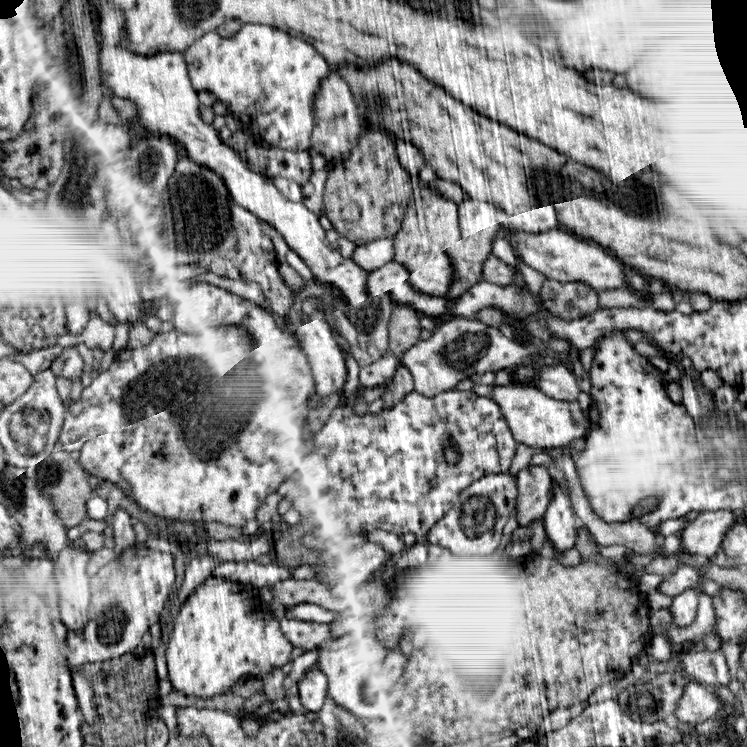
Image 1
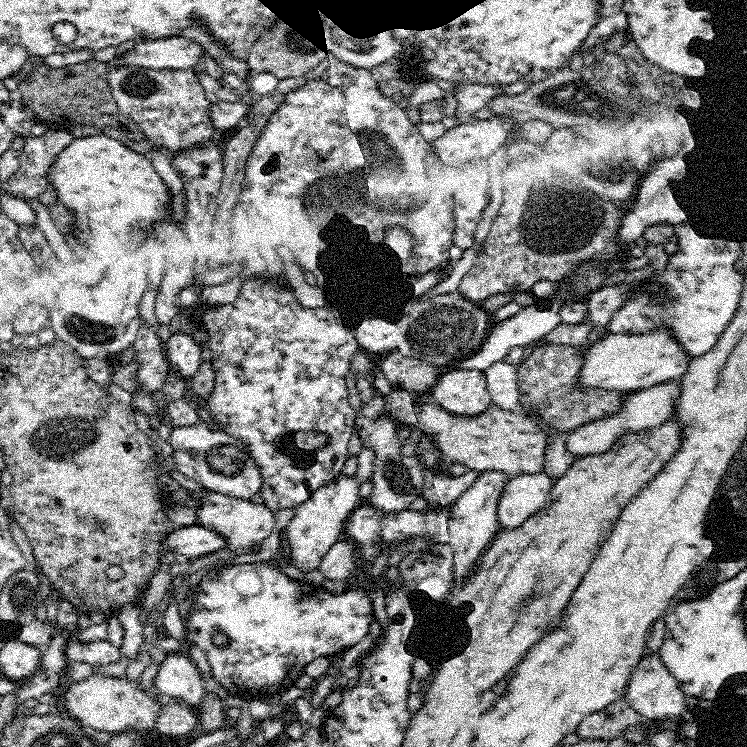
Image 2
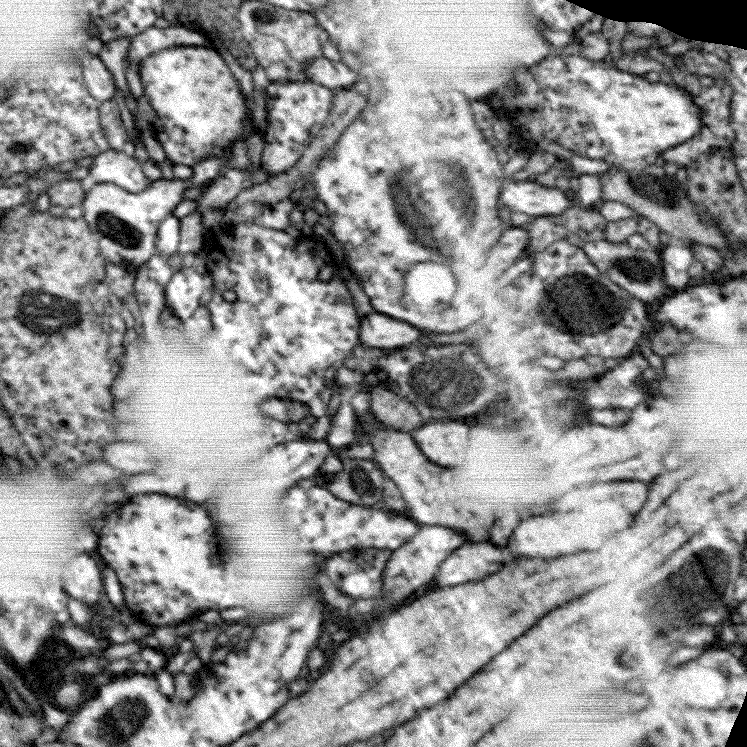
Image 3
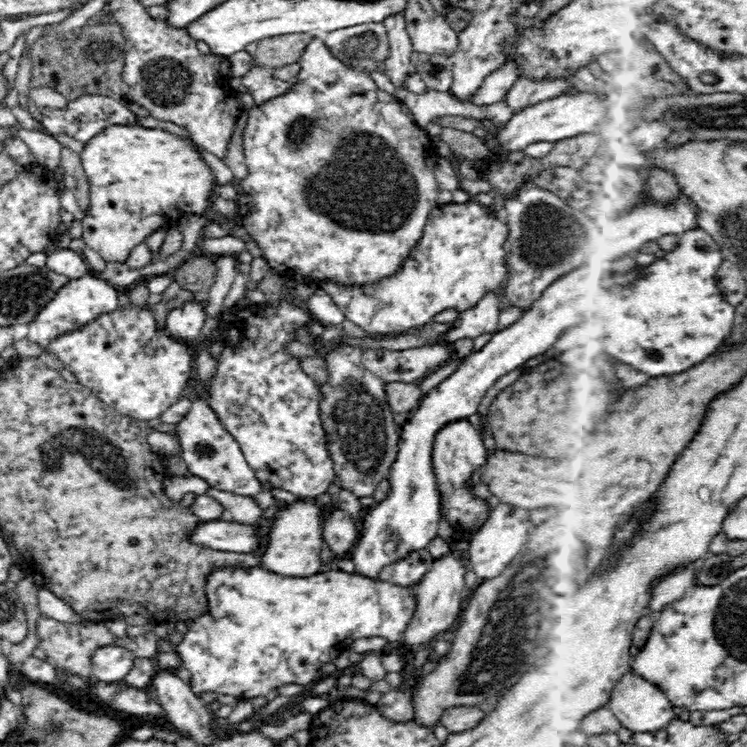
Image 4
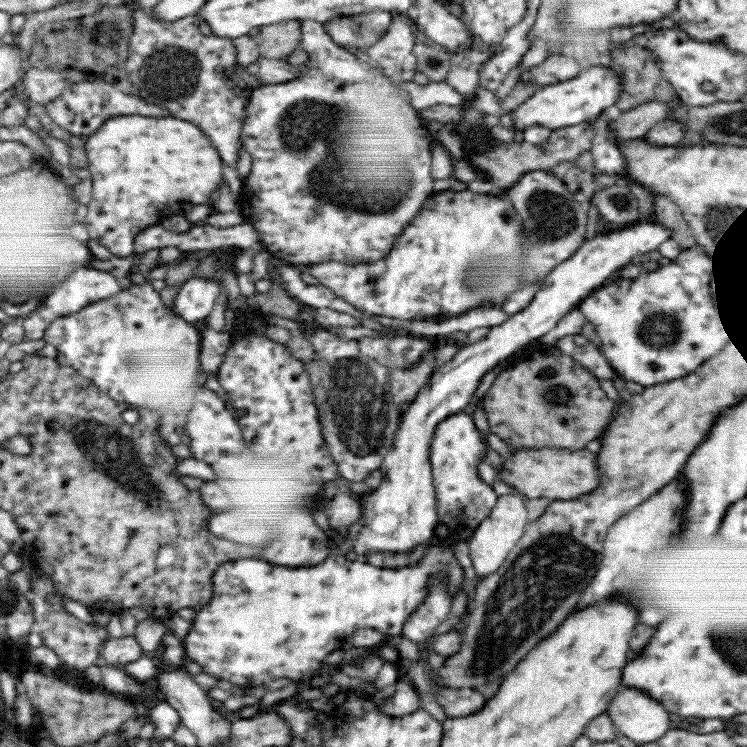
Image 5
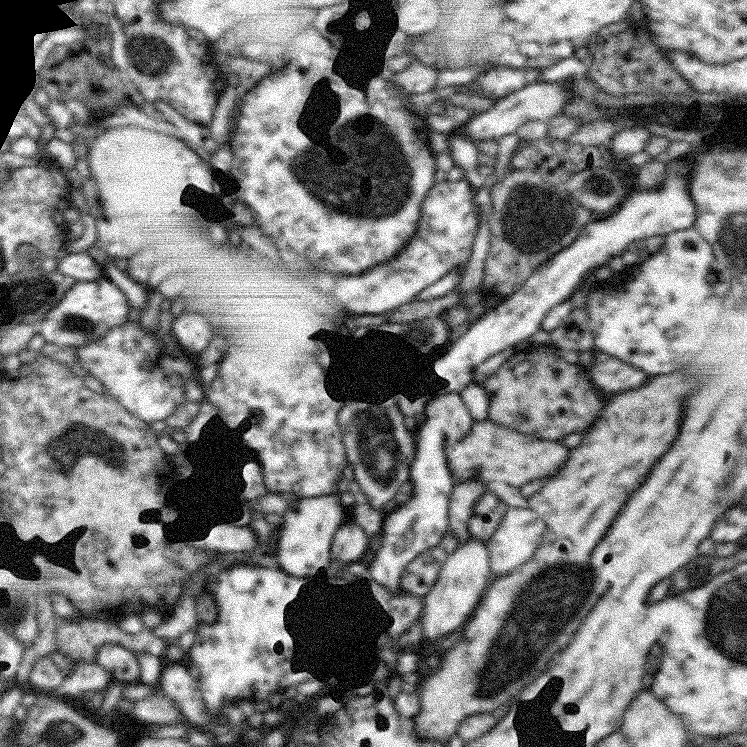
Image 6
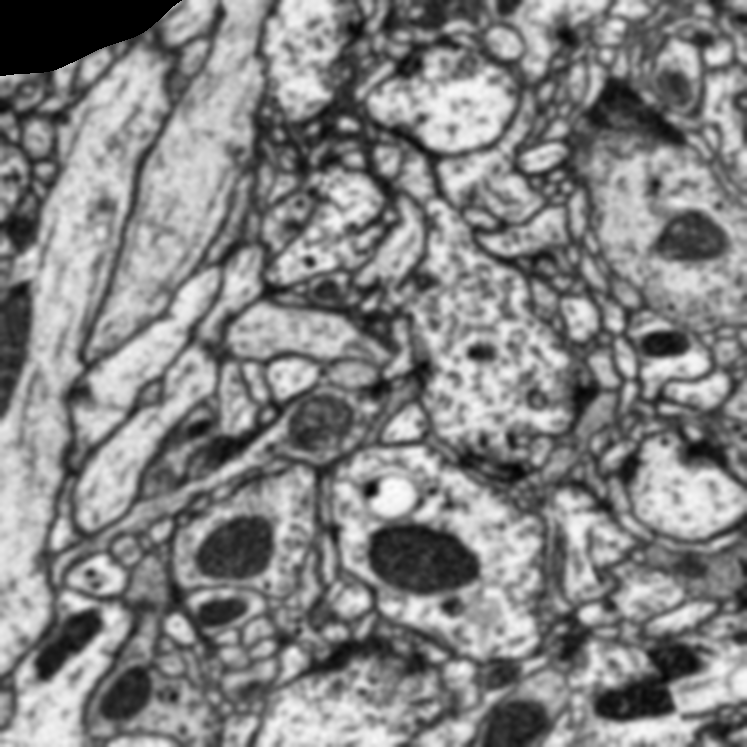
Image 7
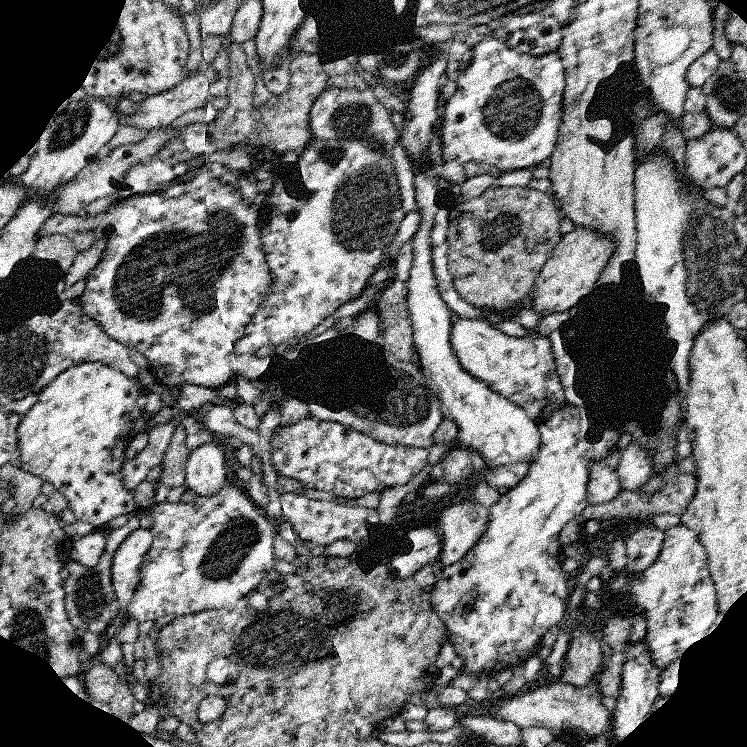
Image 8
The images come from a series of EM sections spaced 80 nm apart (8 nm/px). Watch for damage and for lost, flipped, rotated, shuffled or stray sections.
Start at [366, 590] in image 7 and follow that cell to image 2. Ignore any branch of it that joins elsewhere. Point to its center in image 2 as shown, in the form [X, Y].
[482, 138]

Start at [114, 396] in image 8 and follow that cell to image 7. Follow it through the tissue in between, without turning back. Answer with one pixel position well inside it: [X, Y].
[681, 488]

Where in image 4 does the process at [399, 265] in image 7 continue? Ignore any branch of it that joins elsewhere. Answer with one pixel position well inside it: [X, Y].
[294, 549]

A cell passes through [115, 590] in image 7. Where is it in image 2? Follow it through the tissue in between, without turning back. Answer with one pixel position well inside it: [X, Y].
[703, 274]

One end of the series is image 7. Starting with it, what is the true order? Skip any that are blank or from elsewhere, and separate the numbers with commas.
7, 3, 2, 1, 6, 4, 5, 8

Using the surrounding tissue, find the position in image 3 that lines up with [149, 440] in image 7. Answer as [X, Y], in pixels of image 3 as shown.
[591, 449]

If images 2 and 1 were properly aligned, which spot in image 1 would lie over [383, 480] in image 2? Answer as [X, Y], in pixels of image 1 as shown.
[481, 354]

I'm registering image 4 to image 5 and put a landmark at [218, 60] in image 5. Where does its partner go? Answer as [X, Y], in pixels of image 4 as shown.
[217, 70]

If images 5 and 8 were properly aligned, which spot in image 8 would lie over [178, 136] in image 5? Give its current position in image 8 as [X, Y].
[69, 392]

